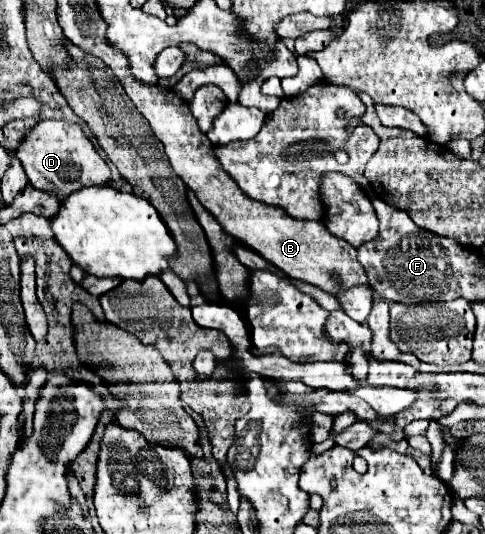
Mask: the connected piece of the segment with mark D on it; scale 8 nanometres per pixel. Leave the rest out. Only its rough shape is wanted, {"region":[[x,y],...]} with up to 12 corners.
{"region":[[41,121],[17,157],[35,189],[65,201],[109,185],[77,123]]}

